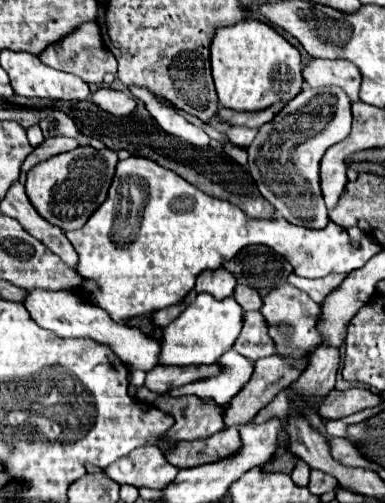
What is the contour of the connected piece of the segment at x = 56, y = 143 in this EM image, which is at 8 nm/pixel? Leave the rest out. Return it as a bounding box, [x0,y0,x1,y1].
[21,136,79,172]

